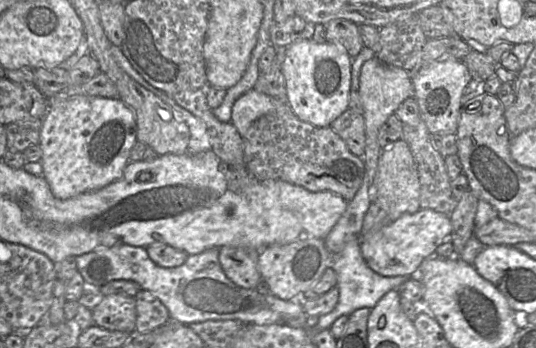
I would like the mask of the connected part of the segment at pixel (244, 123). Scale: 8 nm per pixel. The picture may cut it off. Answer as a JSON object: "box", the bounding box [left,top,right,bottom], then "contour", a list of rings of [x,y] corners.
{"box":[230,89,286,137],"contour":[[[250,89],[234,102],[230,122],[243,137],[254,121],[285,103],[286,100],[277,100]]]}

